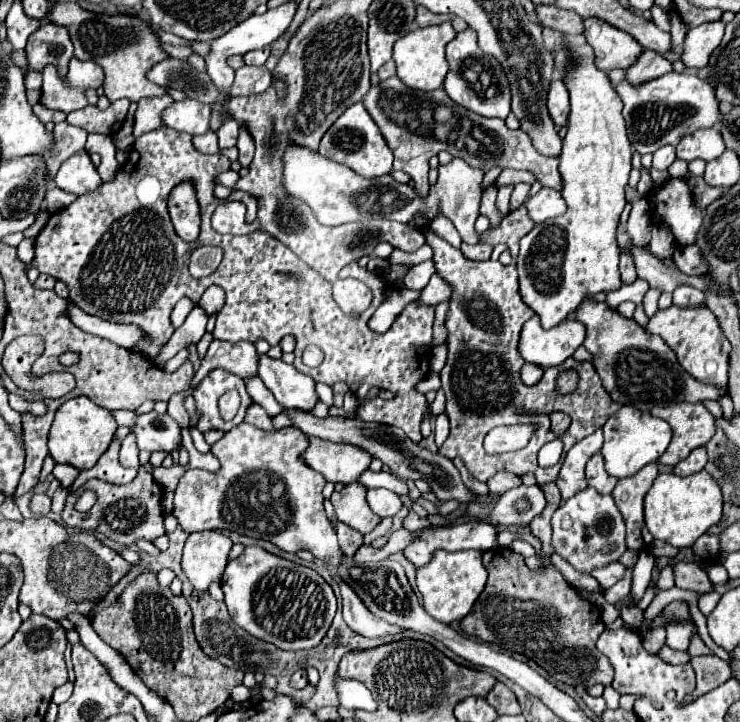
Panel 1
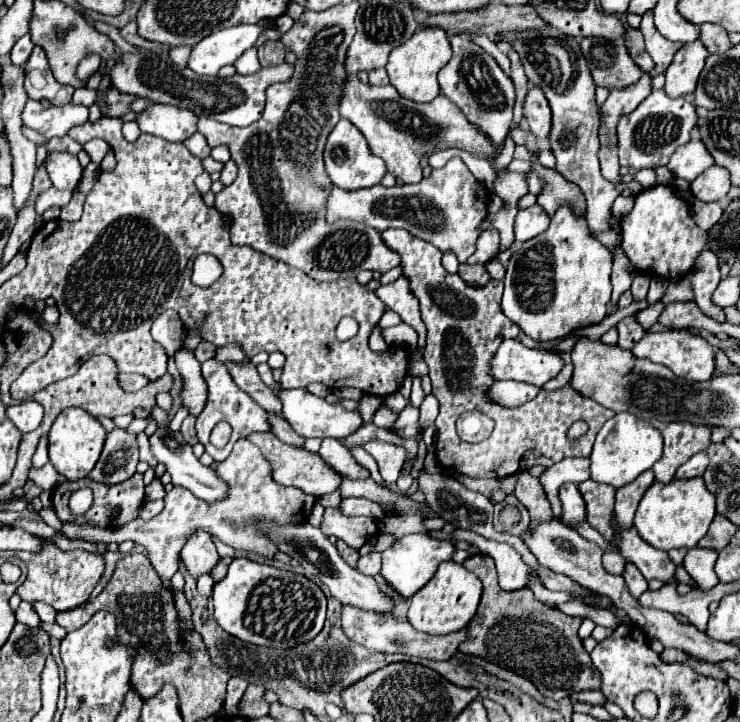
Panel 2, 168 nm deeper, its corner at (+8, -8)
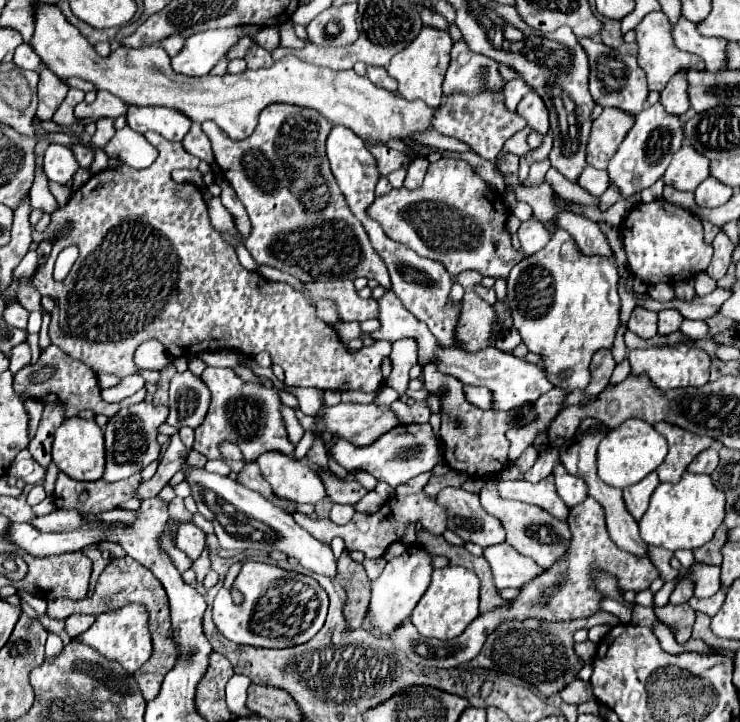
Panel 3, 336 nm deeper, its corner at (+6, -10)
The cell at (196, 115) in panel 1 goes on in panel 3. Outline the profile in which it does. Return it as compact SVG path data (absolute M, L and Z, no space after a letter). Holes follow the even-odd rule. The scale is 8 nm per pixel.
M129 107L125 117L133 131L155 131L171 141L181 141L191 127L191 121L185 115L165 107Z

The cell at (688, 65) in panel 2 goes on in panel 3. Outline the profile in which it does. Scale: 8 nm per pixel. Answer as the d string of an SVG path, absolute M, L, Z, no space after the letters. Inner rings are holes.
M679 71L677 75L673 75L673 79L661 91L661 105L671 115L683 115L689 109L685 71Z

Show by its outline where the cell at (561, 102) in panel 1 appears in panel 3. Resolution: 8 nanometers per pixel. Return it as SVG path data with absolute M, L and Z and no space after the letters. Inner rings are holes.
M529 91L521 101L519 101L519 109L517 113L527 121L527 125L531 129L535 129L537 133L545 135L549 131L549 115L547 115L547 107L541 101L541 97L535 91Z

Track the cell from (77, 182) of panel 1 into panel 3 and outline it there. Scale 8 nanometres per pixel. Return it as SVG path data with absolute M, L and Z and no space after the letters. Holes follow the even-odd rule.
M49 145L45 151L45 173L49 181L57 181L61 185L69 183L79 163L73 151L65 145Z

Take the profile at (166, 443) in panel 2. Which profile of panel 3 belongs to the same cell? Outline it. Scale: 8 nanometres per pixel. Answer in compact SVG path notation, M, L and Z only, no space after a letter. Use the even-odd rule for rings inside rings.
M183 465L183 471L185 471L187 483L191 485L197 509L201 511L201 515L205 515L213 523L215 535L223 549L241 549L241 551L245 551L245 549L265 549L265 551L279 549L279 551L287 553L289 557L295 557L303 567L311 569L315 573L321 573L325 577L337 575L337 563L333 559L331 547L323 545L311 533L301 529L293 521L293 517L289 513L285 513L281 507L275 507L263 495L243 487L241 483L233 481L231 477L209 473L205 469L189 471L187 465Z

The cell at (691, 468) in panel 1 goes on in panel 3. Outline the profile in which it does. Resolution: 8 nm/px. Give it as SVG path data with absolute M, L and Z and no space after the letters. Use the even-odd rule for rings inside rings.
M707 449L707 451L699 453L695 457L695 461L691 461L687 471L689 473L707 473L707 475L711 475L715 471L717 463L719 463L719 453L715 449Z

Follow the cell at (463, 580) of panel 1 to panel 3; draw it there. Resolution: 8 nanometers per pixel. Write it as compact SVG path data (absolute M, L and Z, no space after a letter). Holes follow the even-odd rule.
M443 567L435 569L431 575L431 585L423 599L417 603L411 621L417 631L433 639L455 639L465 627L479 615L479 579L475 573L463 567Z

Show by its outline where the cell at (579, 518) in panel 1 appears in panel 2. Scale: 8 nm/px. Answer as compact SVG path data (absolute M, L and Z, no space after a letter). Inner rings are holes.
M573 483L563 485L559 489L559 499L563 503L563 513L561 513L563 525L575 527L587 519L587 513L585 513L587 507L585 507L585 501L583 501L577 485L573 485Z

